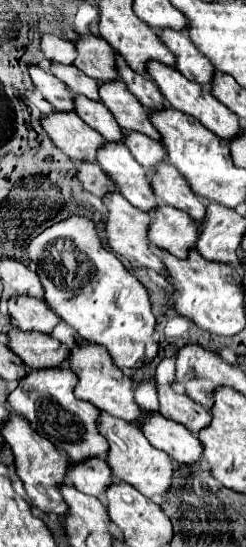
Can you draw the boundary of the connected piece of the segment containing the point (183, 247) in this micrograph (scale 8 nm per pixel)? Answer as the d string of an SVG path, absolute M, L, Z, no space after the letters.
M159 206L155 220L149 228L149 240L153 246L167 250L177 258L187 258L195 250L199 238L199 226L187 218L185 212L169 206Z

